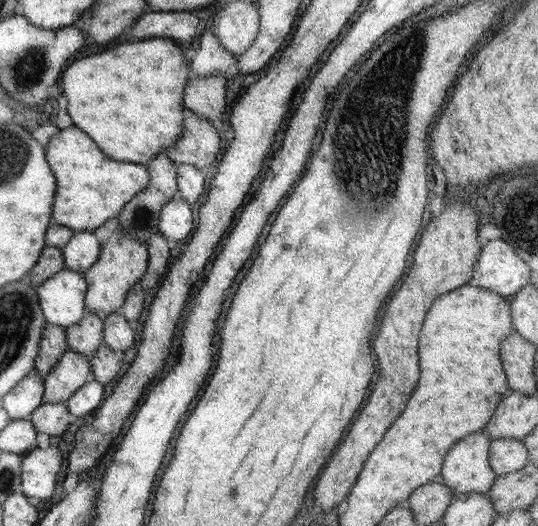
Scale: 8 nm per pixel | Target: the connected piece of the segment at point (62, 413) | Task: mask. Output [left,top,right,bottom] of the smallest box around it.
[30,403,72,436]

